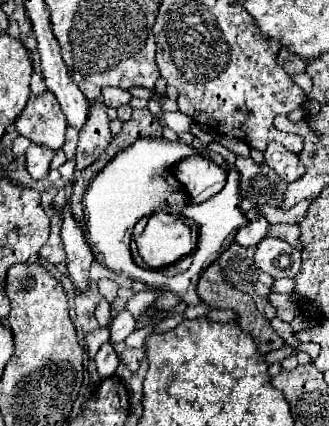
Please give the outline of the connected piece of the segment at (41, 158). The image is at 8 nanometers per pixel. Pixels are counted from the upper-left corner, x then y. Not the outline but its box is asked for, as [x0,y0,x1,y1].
[26,143,54,179]

